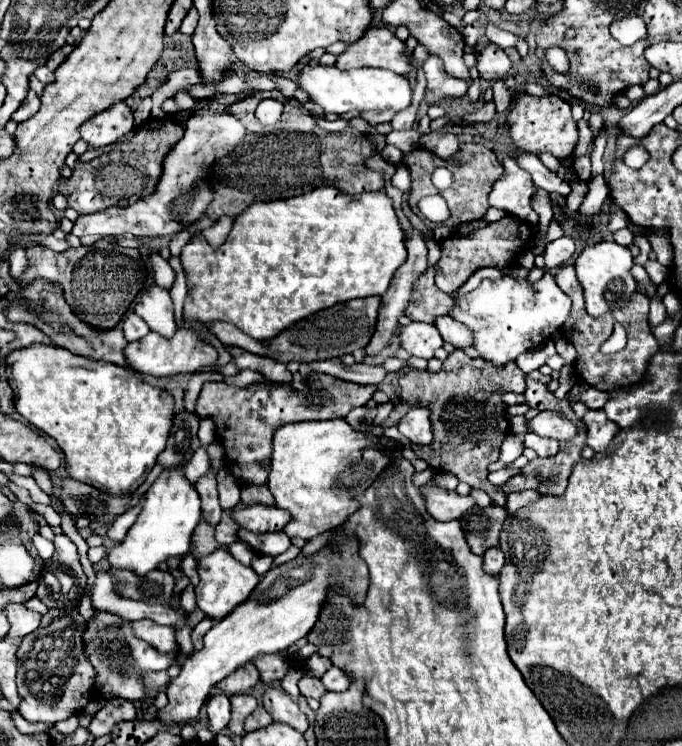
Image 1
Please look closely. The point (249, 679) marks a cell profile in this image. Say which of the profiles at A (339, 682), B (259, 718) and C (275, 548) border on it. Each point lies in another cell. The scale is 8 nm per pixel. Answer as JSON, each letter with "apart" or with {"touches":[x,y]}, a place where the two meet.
{"A":"apart","B":"apart","C":"apart"}

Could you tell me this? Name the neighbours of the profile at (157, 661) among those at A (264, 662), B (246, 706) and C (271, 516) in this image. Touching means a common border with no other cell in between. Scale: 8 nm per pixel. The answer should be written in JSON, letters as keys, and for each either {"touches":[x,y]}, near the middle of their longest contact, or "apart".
{"A":"apart","B":"apart","C":"apart"}

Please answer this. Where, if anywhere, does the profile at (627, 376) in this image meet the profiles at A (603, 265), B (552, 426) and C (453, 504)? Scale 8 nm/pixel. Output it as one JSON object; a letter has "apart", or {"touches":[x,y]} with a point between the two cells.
{"A":{"touches":[583,298]},"B":"apart","C":"apart"}

